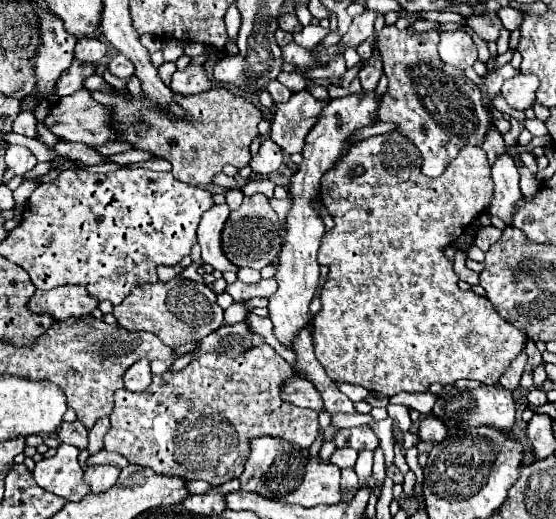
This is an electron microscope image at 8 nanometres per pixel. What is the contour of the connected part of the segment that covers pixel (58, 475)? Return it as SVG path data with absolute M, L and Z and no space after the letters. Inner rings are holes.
M61 444L55 456L37 462L33 472L35 482L43 490L57 494L69 502L83 500L91 492L91 486L83 480L83 470L77 462L77 456L79 450L75 446Z

